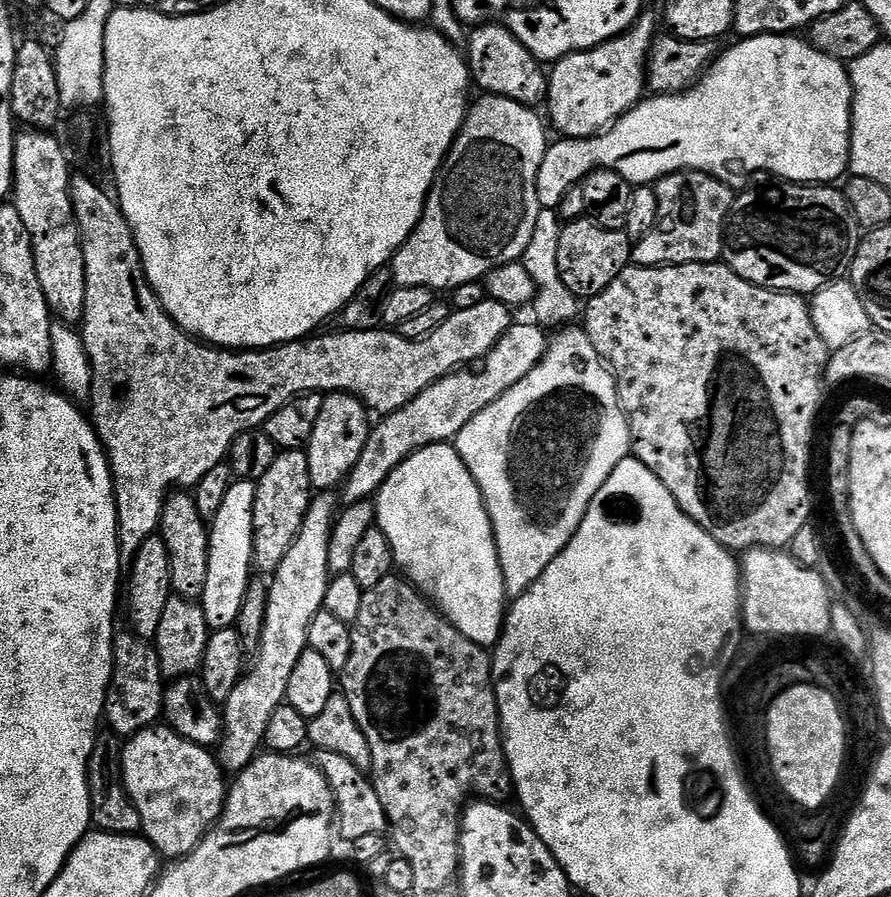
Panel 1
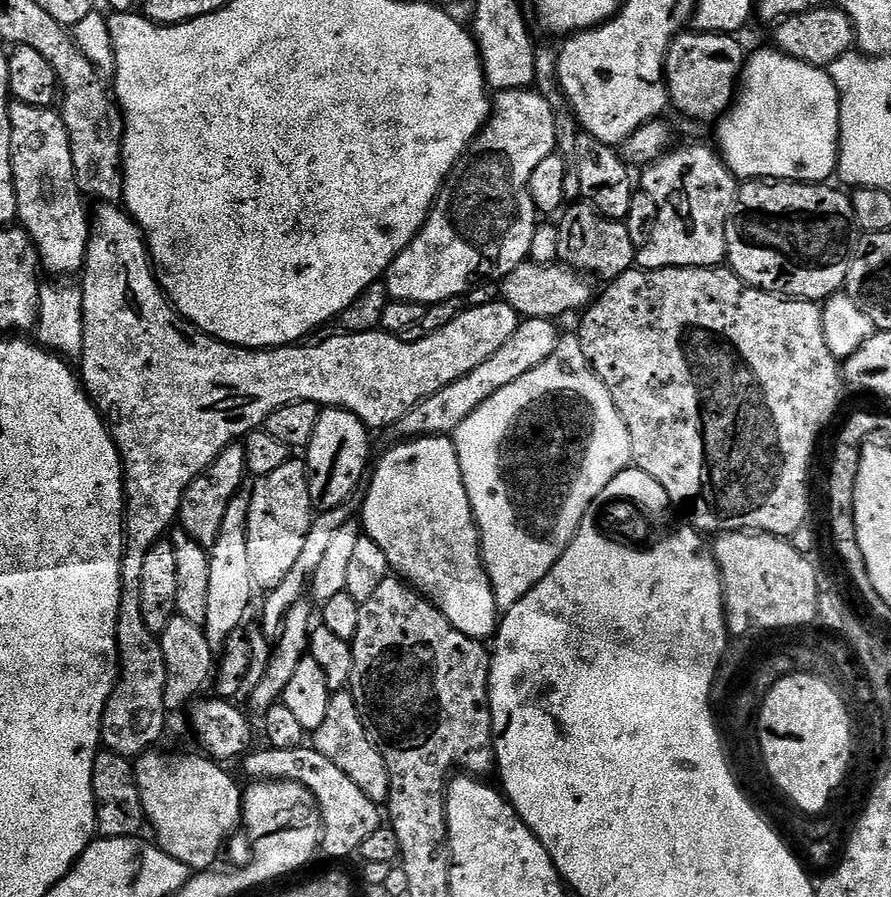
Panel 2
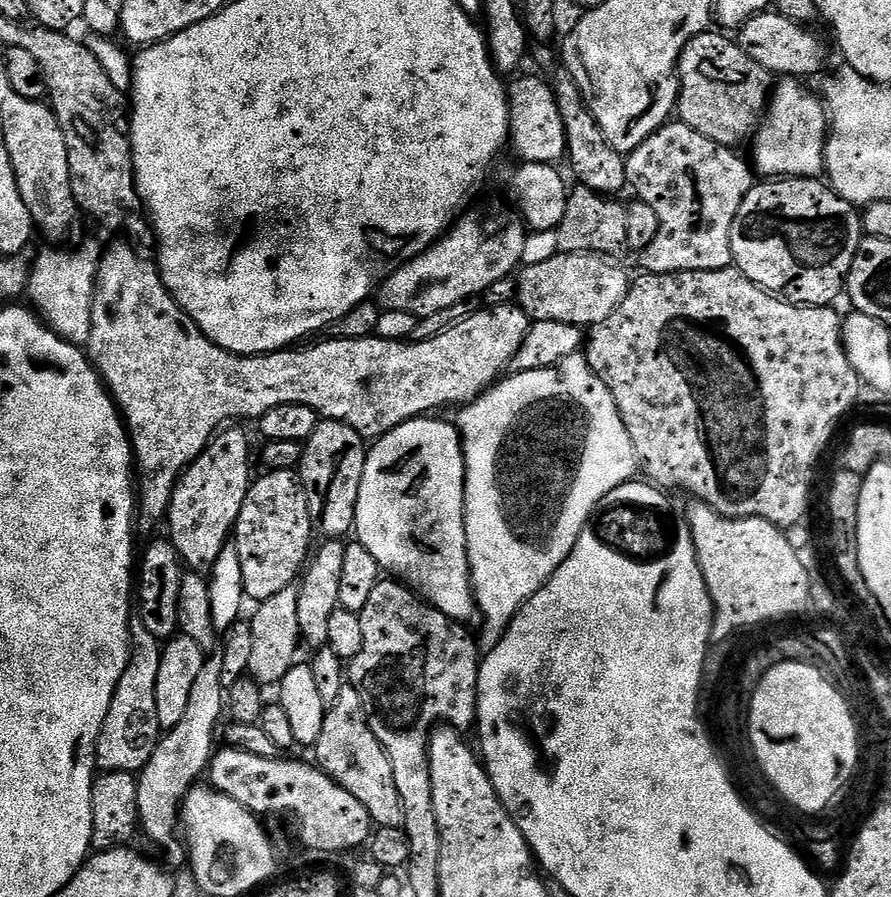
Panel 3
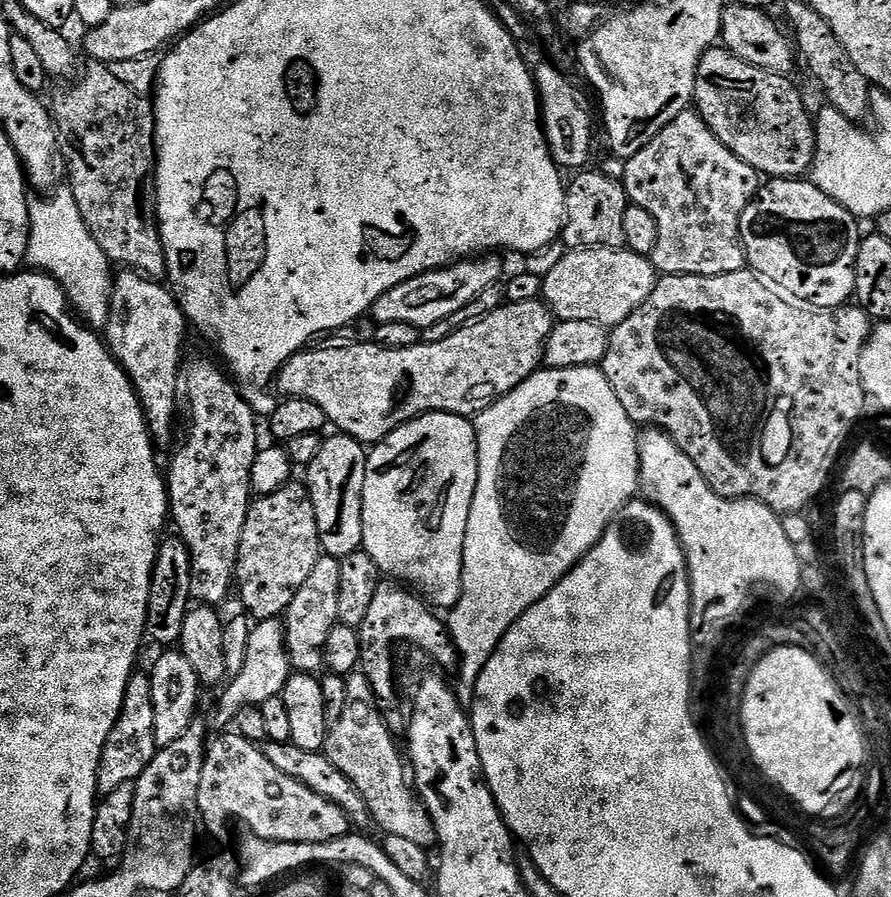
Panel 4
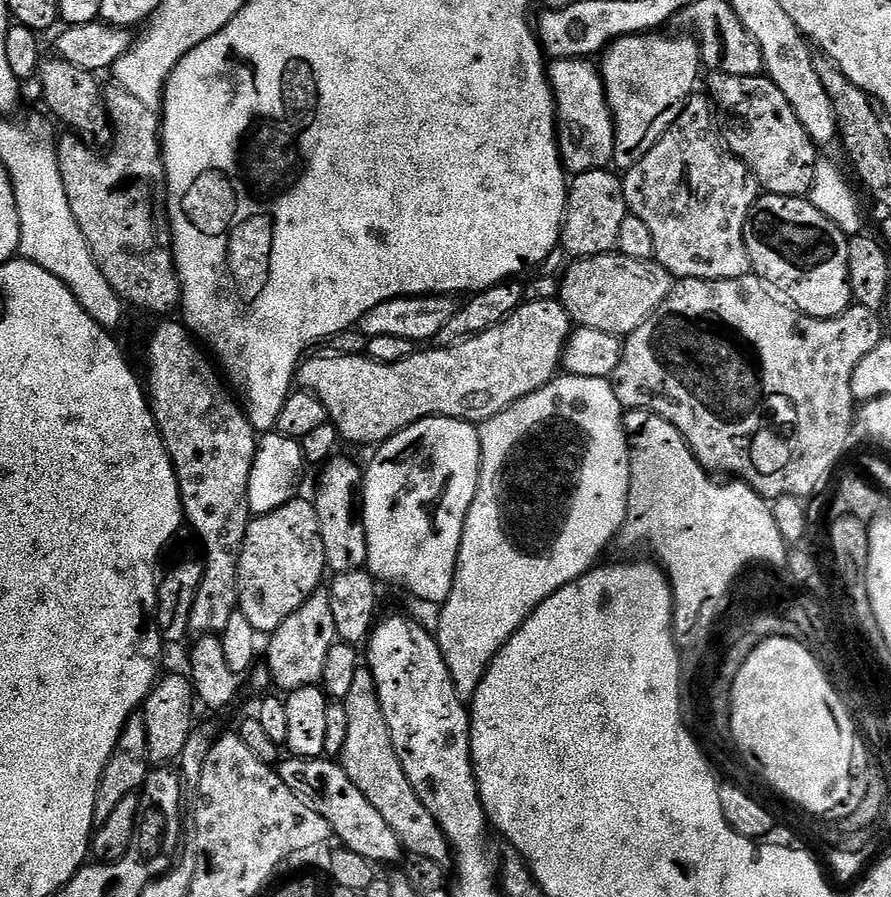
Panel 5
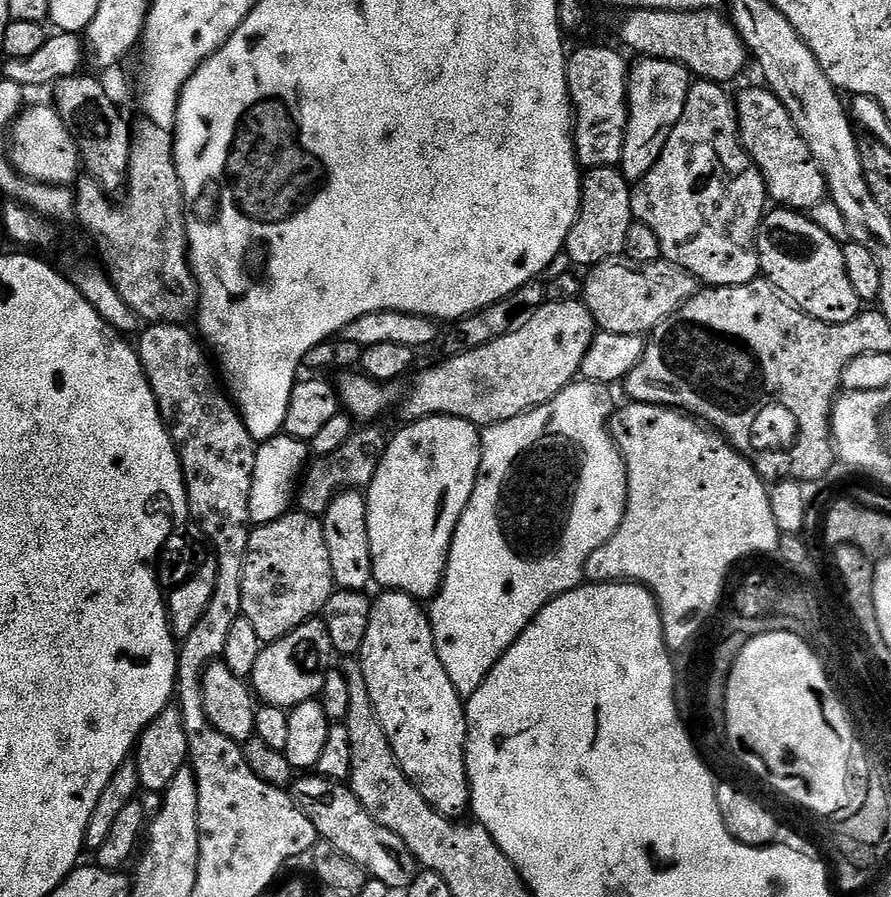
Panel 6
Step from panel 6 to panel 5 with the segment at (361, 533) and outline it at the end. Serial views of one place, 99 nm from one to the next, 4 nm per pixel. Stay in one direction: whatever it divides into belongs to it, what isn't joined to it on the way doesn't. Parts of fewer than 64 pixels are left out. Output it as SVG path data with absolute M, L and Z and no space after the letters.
M333 455L332 459L323 465L321 472L324 473L320 476L320 485L316 488L316 496L314 495L318 530L322 534L322 546L328 563L327 571L332 574L364 568L368 562L362 515L364 474L361 465L358 466L354 461L340 455Z

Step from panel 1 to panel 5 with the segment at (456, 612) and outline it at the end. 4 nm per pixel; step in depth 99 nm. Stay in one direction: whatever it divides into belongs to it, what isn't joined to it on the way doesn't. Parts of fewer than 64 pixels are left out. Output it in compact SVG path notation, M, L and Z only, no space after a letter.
M431 416L425 420L414 422L408 428L403 428L398 434L375 449L376 452L369 462L368 468L363 469L364 490L362 493L362 515L364 517L364 529L366 530L366 546L368 547L367 571L376 577L377 581L393 584L396 588L405 588L412 596L425 600L428 604L443 605L444 599L450 594L456 577L456 564L460 553L460 543L464 533L464 523L468 517L470 506L478 494L478 482L480 481L480 430L475 423L467 420L455 420L445 416Z

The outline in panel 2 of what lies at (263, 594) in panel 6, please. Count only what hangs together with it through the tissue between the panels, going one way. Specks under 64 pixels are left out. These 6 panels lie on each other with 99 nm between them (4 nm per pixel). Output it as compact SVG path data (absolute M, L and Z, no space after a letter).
M289 458L270 474L259 477L251 485L248 521L246 522L247 565L250 578L261 593L267 594L294 570L294 561L302 554L302 545L314 519L314 509L310 502L308 469L296 458Z

